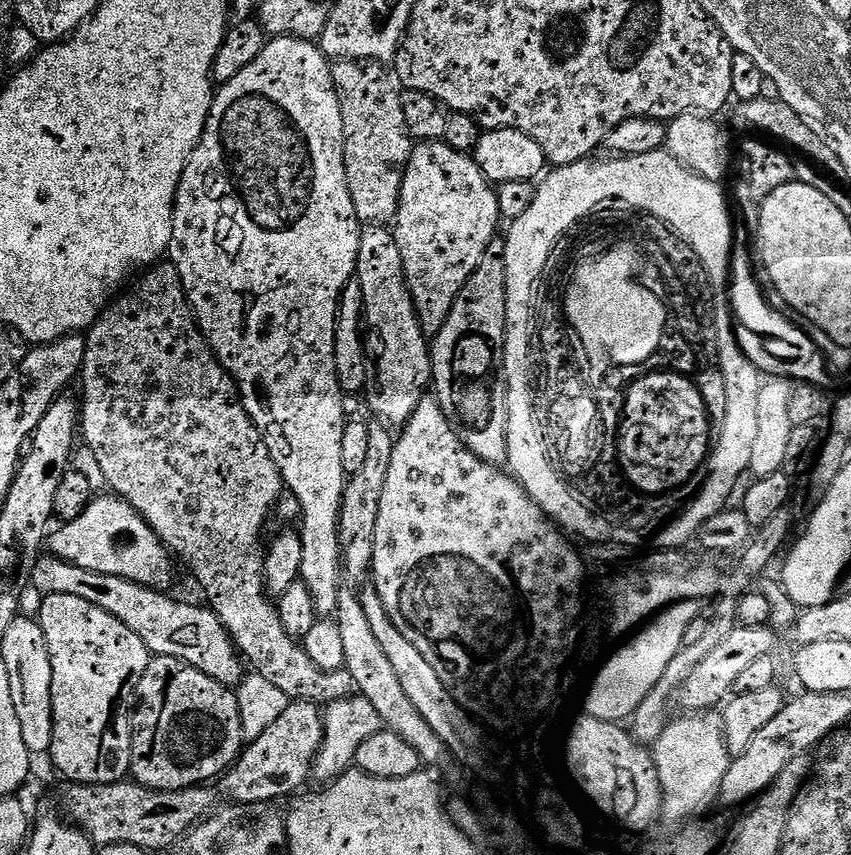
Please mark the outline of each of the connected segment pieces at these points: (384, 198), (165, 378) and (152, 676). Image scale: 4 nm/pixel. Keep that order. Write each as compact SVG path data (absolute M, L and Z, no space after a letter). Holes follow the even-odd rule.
M347 58L337 59L332 64L332 81L342 110L346 182L356 219L370 224L388 222L395 217L396 207L400 205L402 169L414 147L402 112L401 93L380 68L383 67L376 62Z
M170 262L157 263L155 266L149 267L136 282L137 284L121 300L118 300L119 298L113 299L101 311L95 324L87 329L84 342L84 362L82 365L84 404L82 400L82 415L79 417L79 427L82 429L82 438L84 434L84 440L88 443L88 448L92 451L92 456L96 459L101 474L104 475L105 482L112 487L109 489L115 495L119 496L121 500L125 500L156 531L157 538L163 542L164 547L173 557L181 556L184 559L185 566L192 571L193 578L200 583L200 588L204 591L205 598L208 599L205 600L207 607L211 608L222 622L222 626L232 637L232 642L236 645L239 655L247 663L249 660L256 667L253 668L255 675L266 678L266 682L278 686L278 690L282 690L282 694L286 694L289 701L292 702L305 700L308 704L325 706L335 700L353 695L354 685L348 671L327 672L325 668L319 668L314 662L314 658L310 658L310 654L306 654L303 643L286 632L282 618L277 612L277 605L266 595L264 552L262 551L262 544L260 548L260 534L264 530L264 523L267 522L268 515L271 514L272 507L275 506L280 492L285 491L284 479L280 477L278 466L274 466L274 458L270 458L270 450L261 438L255 422L249 418L248 411L245 410L243 403L238 402L238 389L235 380L224 371L224 367L216 359L216 353L209 348L207 340L204 339L204 333L200 331L188 298L184 294L184 287L180 281L180 276L176 273L176 267Z
M153 655L148 661L148 669L138 685L138 700L144 717L140 729L135 729L130 740L132 754L131 779L159 792L180 792L184 788L207 785L208 780L223 777L236 763L246 742L238 742L238 728L244 728L240 721L240 707L235 691L229 685L218 682L202 670L187 664L185 660L169 656ZM146 692L156 692L148 696Z

